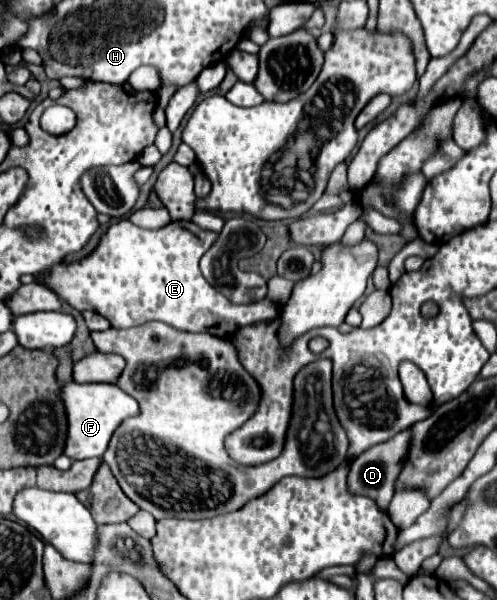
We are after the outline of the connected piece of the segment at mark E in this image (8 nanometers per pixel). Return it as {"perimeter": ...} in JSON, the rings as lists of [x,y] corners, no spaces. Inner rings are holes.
{"perimeter":[[[119,220],[105,230],[97,248],[89,256],[69,264],[65,262],[55,264],[43,276],[43,284],[51,288],[53,292],[57,292],[59,298],[67,302],[71,308],[79,312],[93,310],[105,316],[115,328],[131,328],[151,320],[161,320],[179,330],[211,332],[215,336],[231,338],[231,334],[241,326],[277,318],[281,304],[275,304],[271,300],[261,300],[247,306],[235,306],[235,304],[229,304],[229,300],[225,300],[225,296],[203,278],[199,270],[199,258],[207,252],[207,248],[211,248],[215,238],[217,238],[215,232],[201,230],[193,222],[171,222],[161,230],[143,230],[131,224],[129,220]]]}

